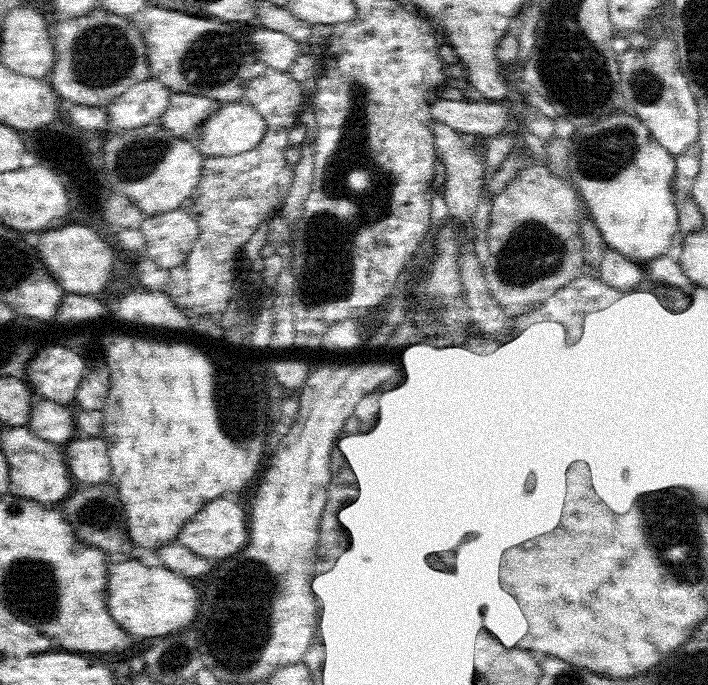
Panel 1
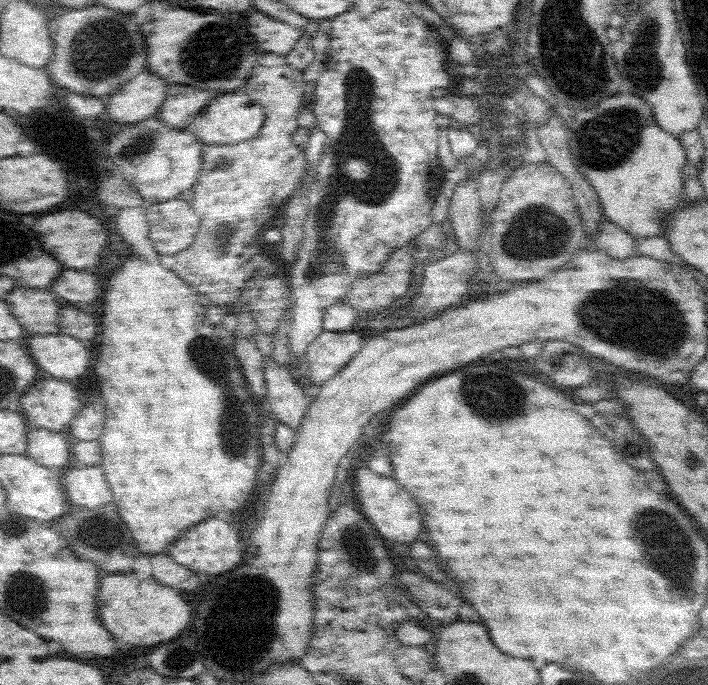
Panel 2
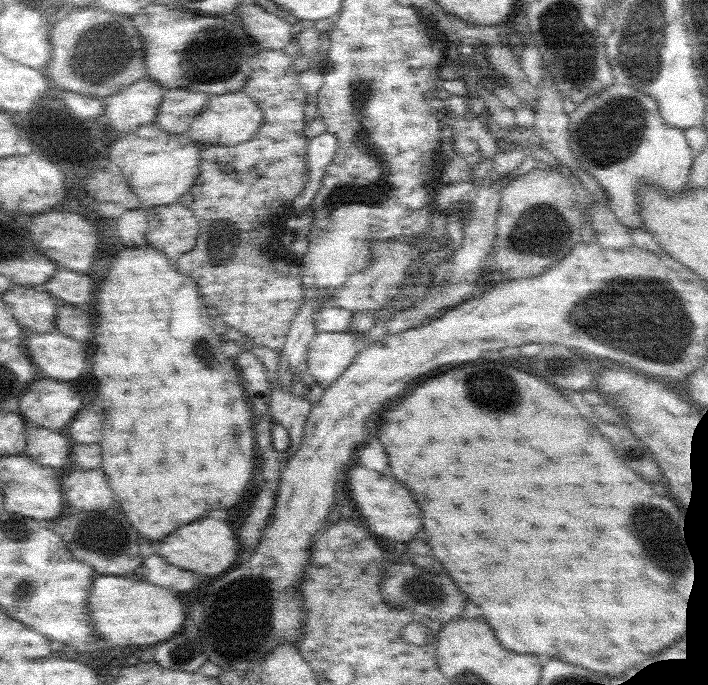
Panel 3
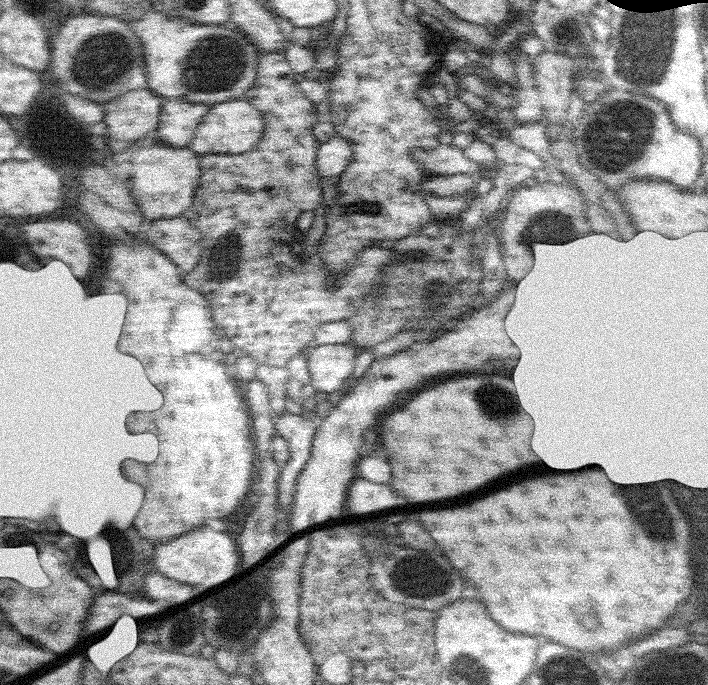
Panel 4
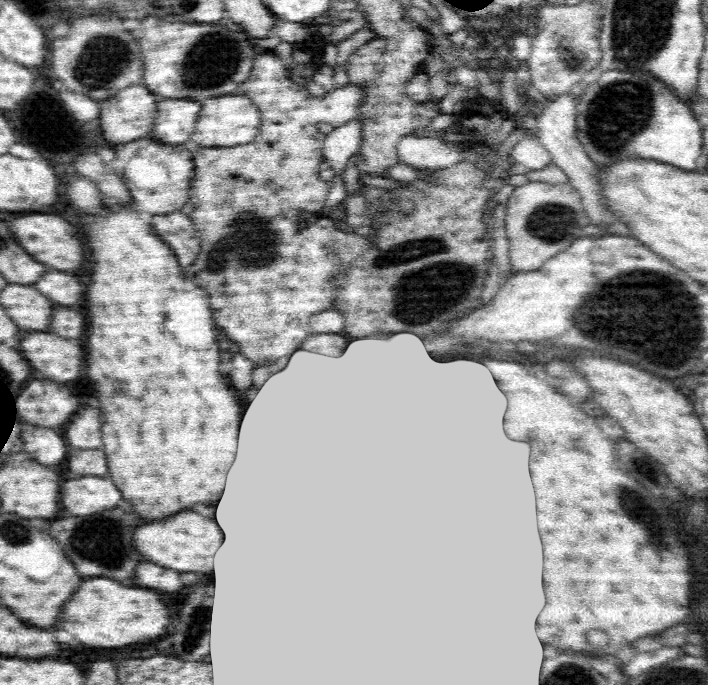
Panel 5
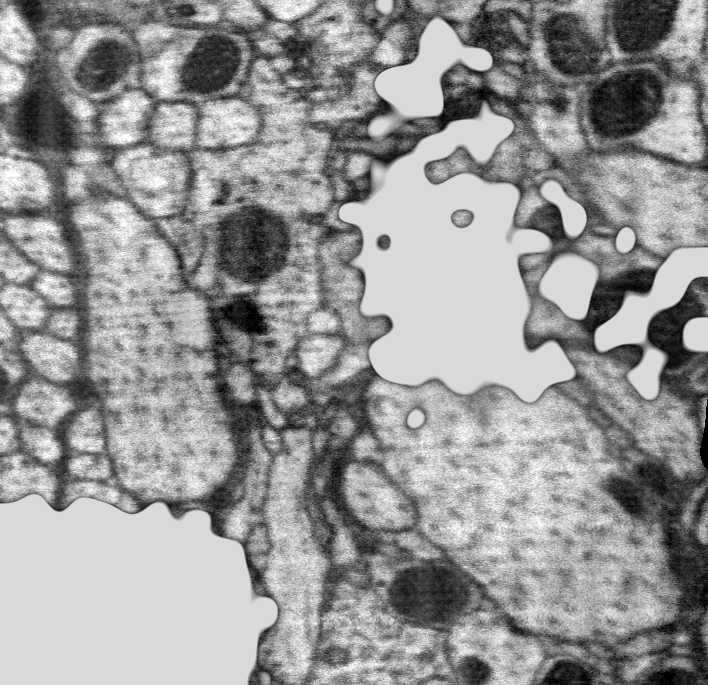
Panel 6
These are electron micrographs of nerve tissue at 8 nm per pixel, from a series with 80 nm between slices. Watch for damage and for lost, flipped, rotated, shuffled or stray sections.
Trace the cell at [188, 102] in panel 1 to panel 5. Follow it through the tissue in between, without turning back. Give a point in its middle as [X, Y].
[176, 120]

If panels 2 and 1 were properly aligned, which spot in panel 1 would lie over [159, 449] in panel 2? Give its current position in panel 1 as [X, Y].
[161, 423]

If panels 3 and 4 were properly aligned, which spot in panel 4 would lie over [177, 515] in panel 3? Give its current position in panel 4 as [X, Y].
[181, 527]

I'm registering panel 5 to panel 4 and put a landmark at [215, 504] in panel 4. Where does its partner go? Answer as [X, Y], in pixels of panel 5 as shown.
[211, 493]

